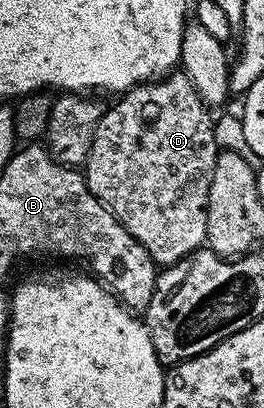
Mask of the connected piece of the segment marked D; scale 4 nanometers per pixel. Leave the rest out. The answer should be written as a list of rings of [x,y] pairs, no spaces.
[[[182,70],[172,71],[154,82],[136,84],[118,99],[112,108],[104,111],[95,127],[93,146],[85,165],[87,188],[133,234],[156,265],[186,261],[207,242],[209,182],[221,151],[221,145],[215,141],[212,113]]]

